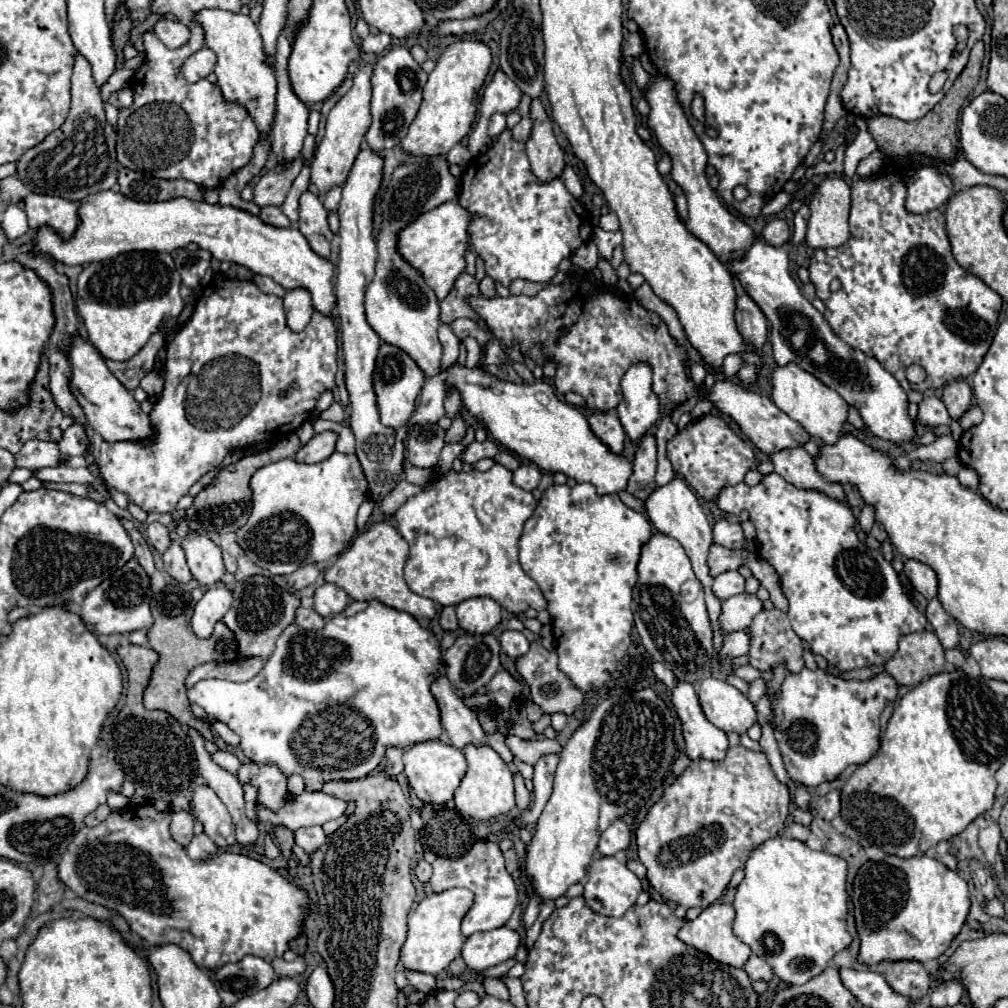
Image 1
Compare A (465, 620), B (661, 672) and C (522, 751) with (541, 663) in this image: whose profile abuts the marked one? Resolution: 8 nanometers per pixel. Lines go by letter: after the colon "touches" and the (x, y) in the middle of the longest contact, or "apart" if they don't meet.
A: apart
B: apart
C: apart

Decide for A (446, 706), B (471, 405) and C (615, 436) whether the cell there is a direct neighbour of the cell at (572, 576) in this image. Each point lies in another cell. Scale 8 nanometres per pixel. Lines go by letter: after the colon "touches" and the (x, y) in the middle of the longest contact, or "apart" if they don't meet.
A: apart
B: touches (596, 488)
C: apart

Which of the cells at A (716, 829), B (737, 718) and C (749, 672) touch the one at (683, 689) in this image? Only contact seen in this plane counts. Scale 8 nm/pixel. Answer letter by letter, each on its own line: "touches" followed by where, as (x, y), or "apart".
A: touches (710, 759)
B: touches (705, 715)
C: apart

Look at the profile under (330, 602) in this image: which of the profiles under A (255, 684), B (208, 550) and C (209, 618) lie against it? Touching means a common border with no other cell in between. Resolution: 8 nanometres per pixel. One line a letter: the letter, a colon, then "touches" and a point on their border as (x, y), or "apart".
A: touches (334, 615)
B: apart
C: apart

